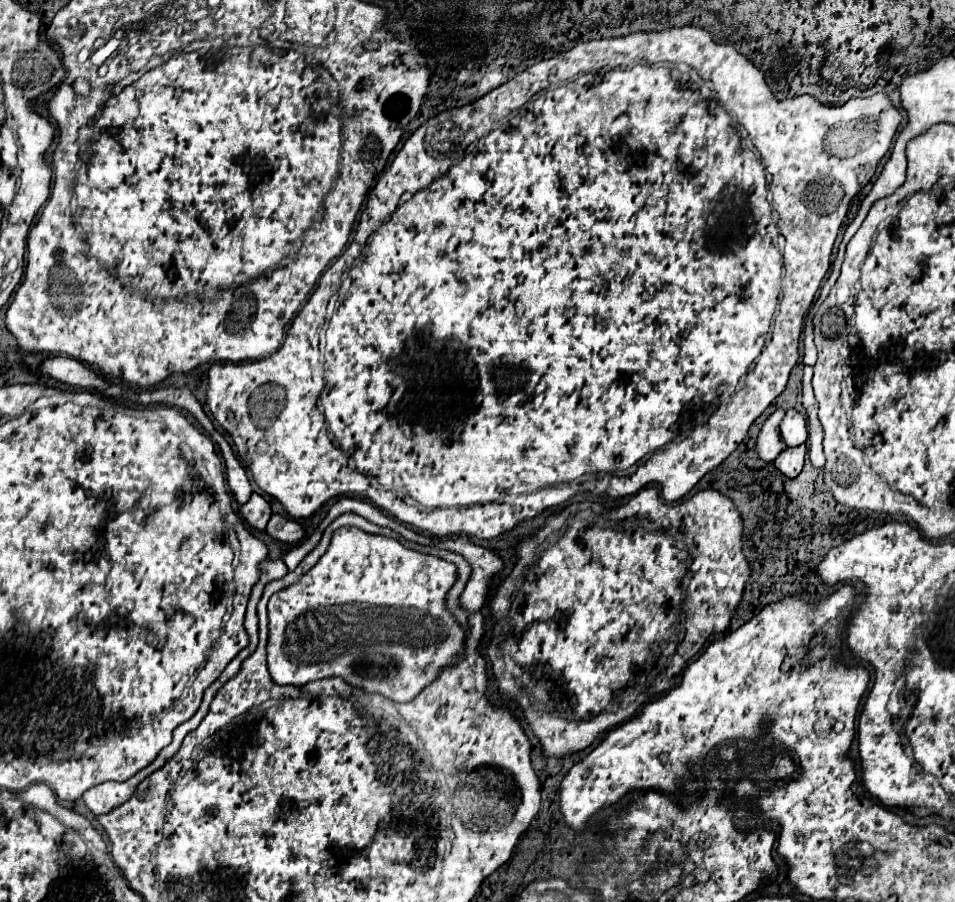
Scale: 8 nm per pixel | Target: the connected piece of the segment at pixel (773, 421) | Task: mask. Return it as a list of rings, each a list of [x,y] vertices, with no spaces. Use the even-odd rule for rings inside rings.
[[[778,408],[776,412],[772,412],[758,434],[756,452],[766,462],[774,462],[774,458],[786,448],[786,444],[780,436],[780,420],[784,418],[784,412],[786,412],[786,408]]]

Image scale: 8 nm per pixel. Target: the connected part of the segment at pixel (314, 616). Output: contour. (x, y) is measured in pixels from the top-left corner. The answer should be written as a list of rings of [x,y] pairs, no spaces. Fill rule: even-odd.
[[[338,528],[320,562],[300,582],[276,592],[268,602],[268,670],[272,680],[302,686],[312,680],[340,676],[352,686],[378,692],[394,702],[410,702],[464,650],[464,632],[444,608],[446,592],[454,580],[456,566],[442,558],[420,552],[416,558],[414,550],[404,548],[394,538],[372,536],[360,528]],[[334,588],[340,588],[340,600]]]

